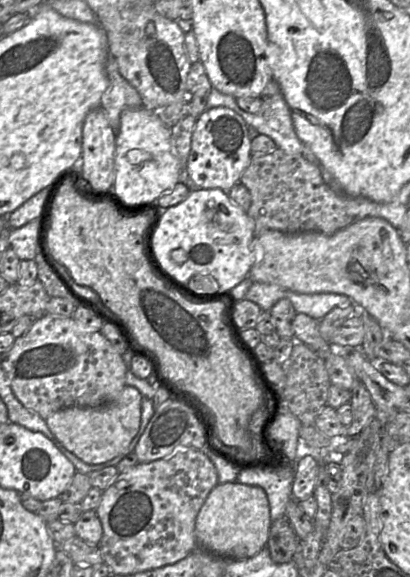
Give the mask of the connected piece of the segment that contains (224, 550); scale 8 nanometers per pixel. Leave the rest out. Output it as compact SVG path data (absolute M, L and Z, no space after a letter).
M238 482L217 484L207 496L195 524L197 546L212 555L242 560L255 556L267 545L271 528L265 491Z

